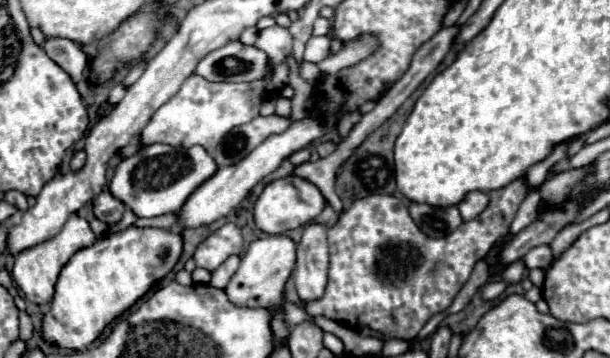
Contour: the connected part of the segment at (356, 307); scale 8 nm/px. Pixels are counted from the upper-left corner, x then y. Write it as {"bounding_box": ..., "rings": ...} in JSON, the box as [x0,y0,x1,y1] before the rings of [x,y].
{"bounding_box":[304,178,528,340],"rings":[[[518,178],[508,186],[490,192],[490,204],[486,210],[470,222],[462,222],[452,234],[442,238],[426,236],[416,222],[410,218],[408,208],[390,194],[376,194],[356,200],[340,220],[328,228],[328,246],[330,246],[330,270],[328,270],[328,286],[322,300],[304,306],[310,316],[324,316],[334,322],[340,322],[348,328],[368,326],[374,332],[380,332],[384,338],[398,338],[398,340],[414,340],[424,324],[436,312],[446,310],[464,282],[470,278],[474,264],[478,258],[486,256],[492,244],[502,236],[508,234],[512,220],[516,218],[518,206],[528,196],[526,178]]]}

